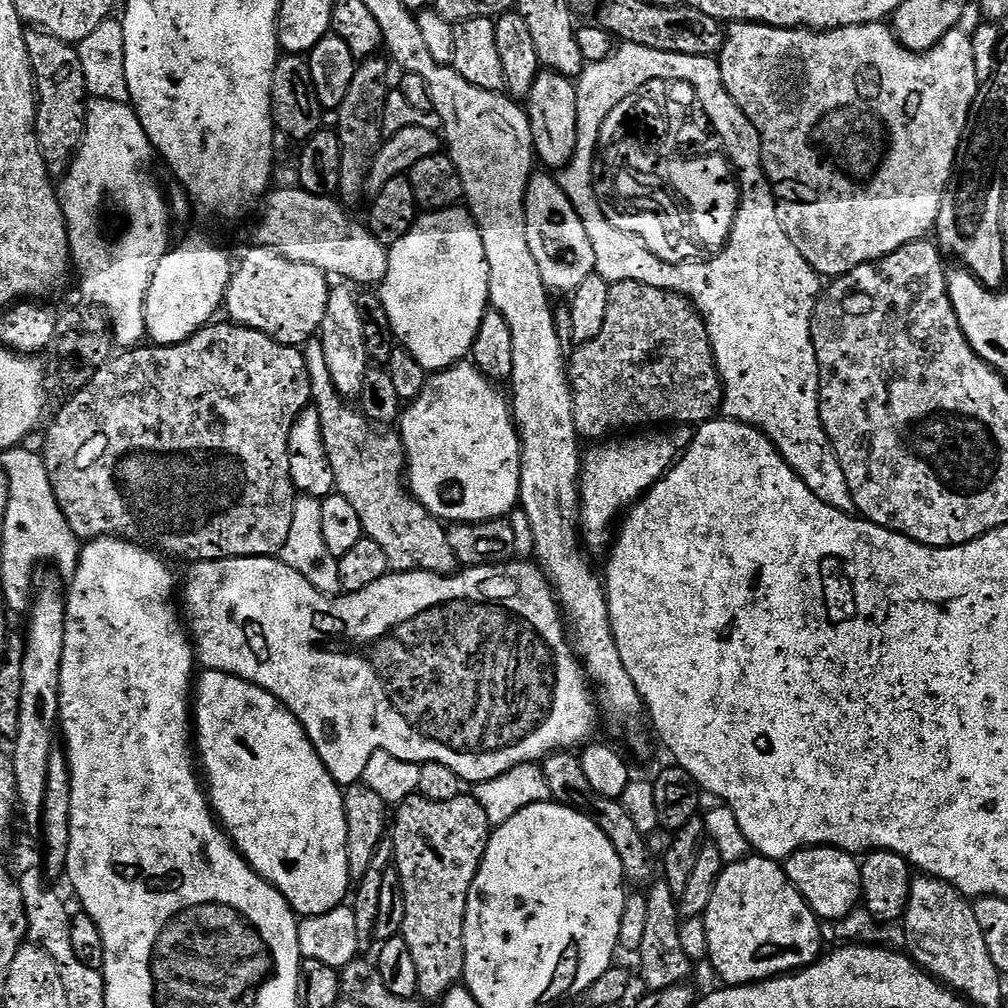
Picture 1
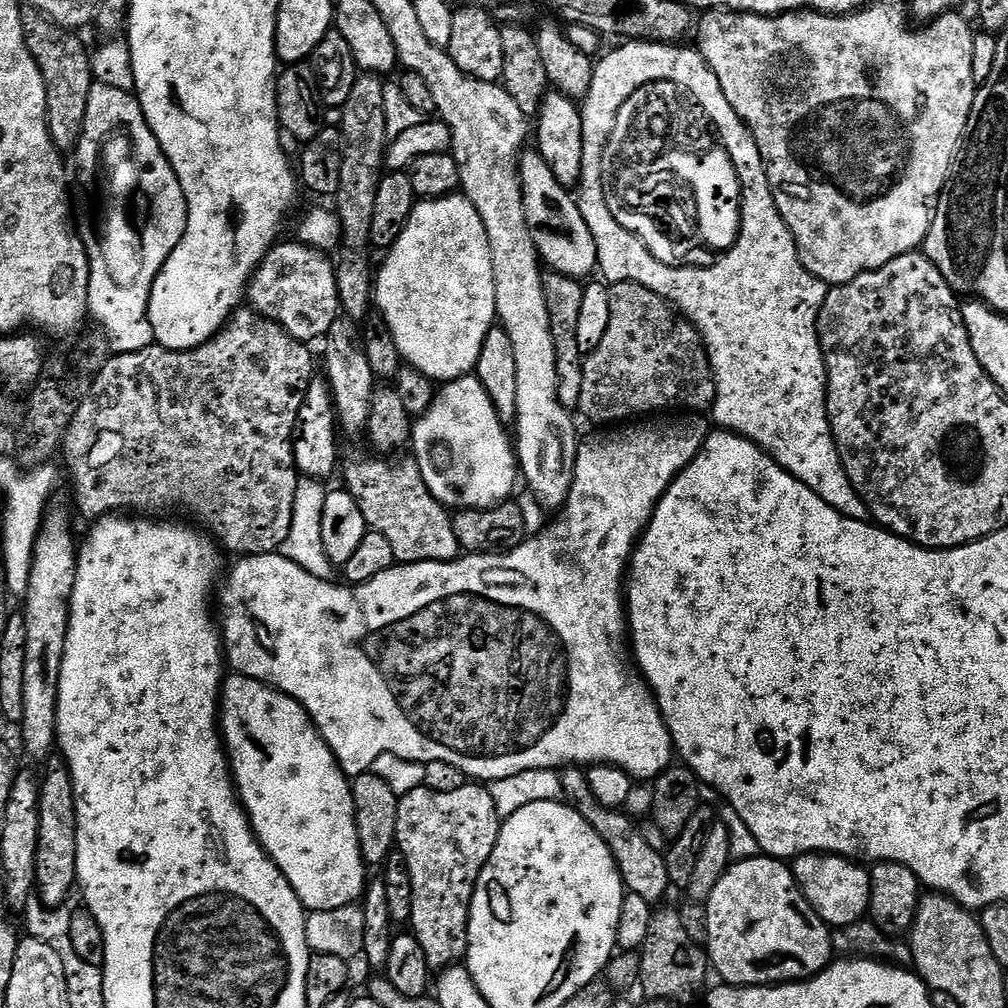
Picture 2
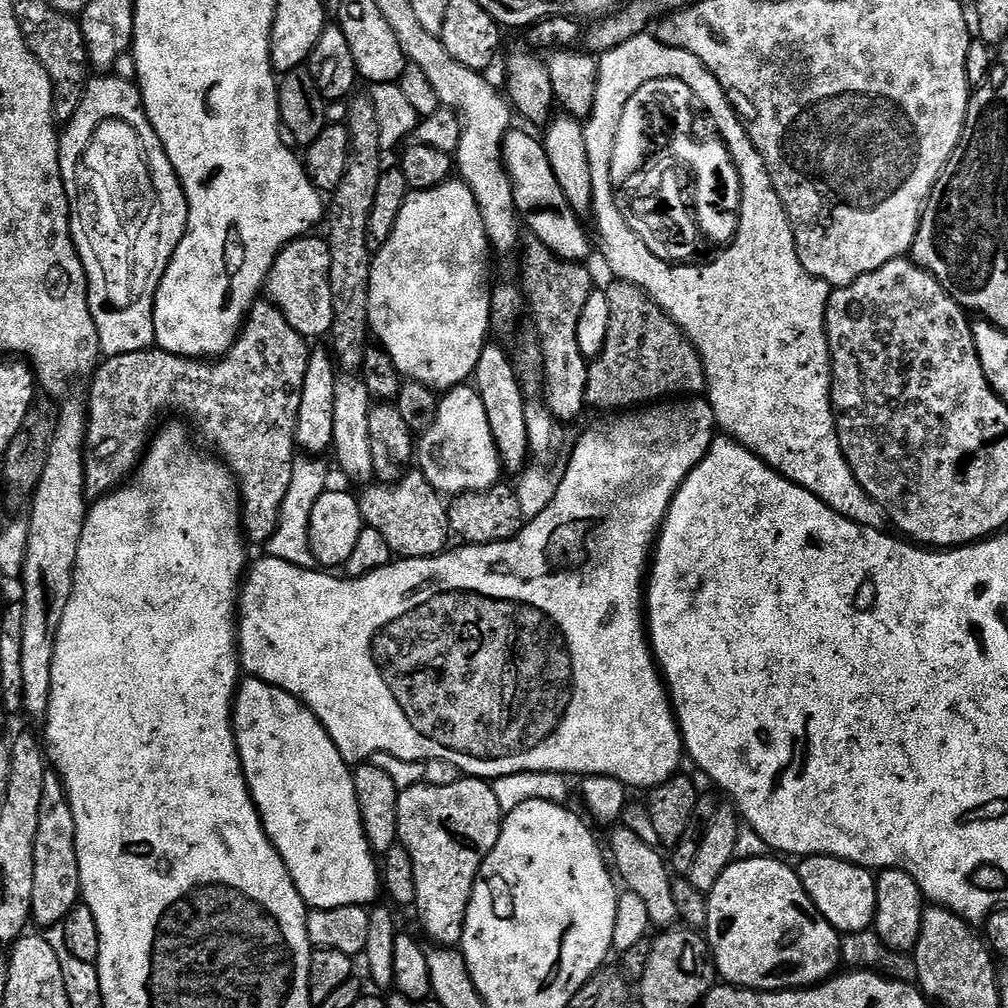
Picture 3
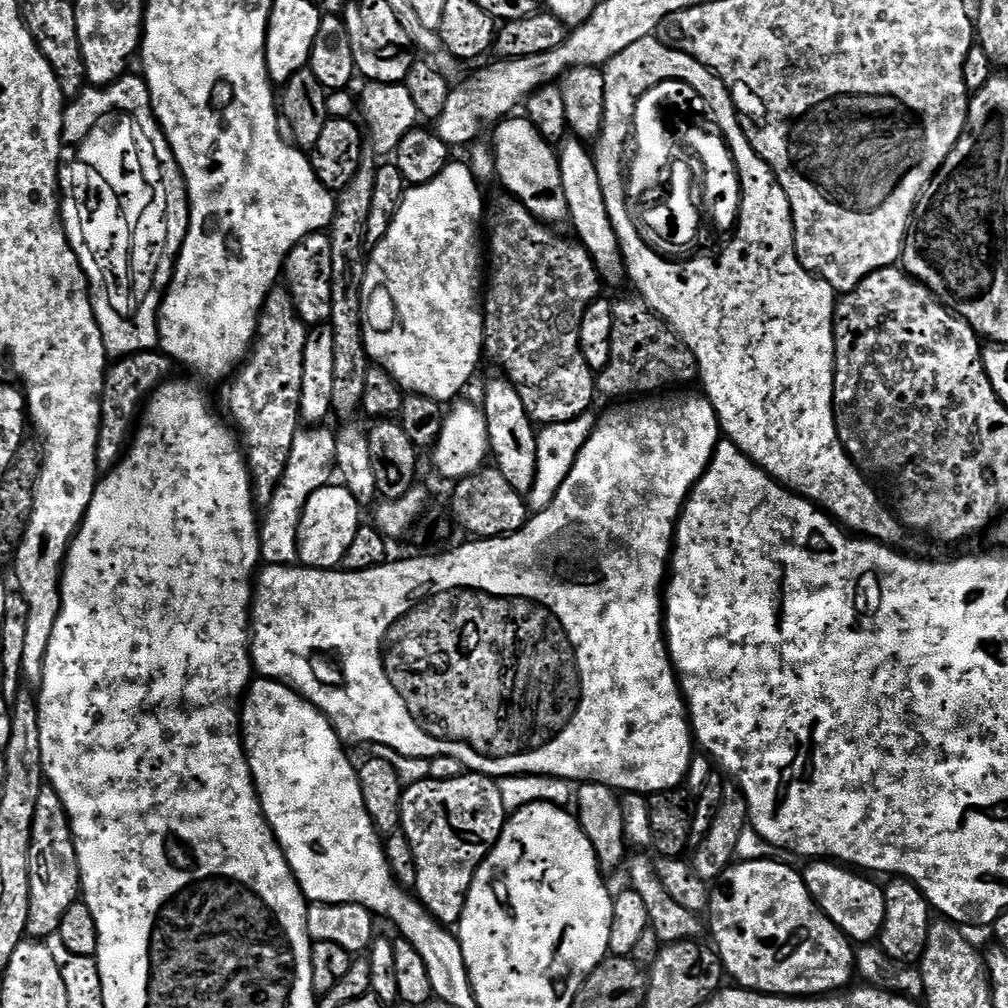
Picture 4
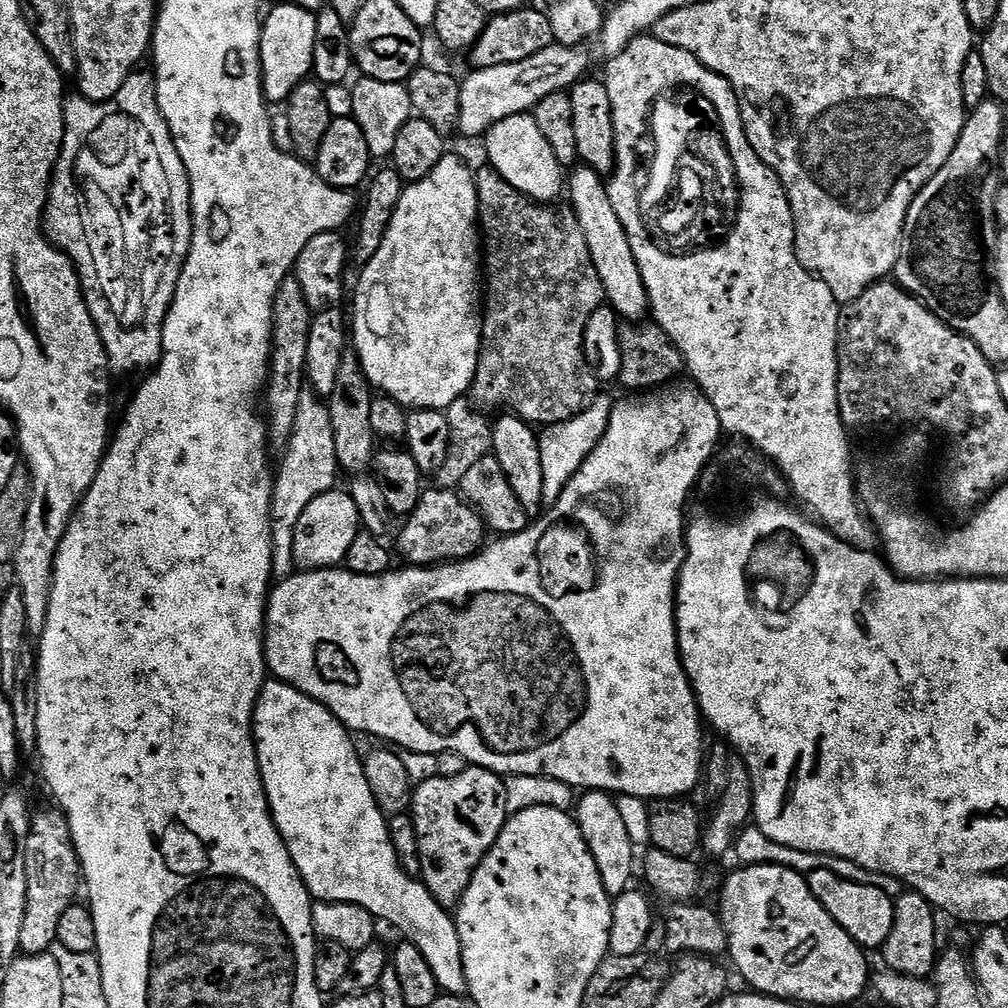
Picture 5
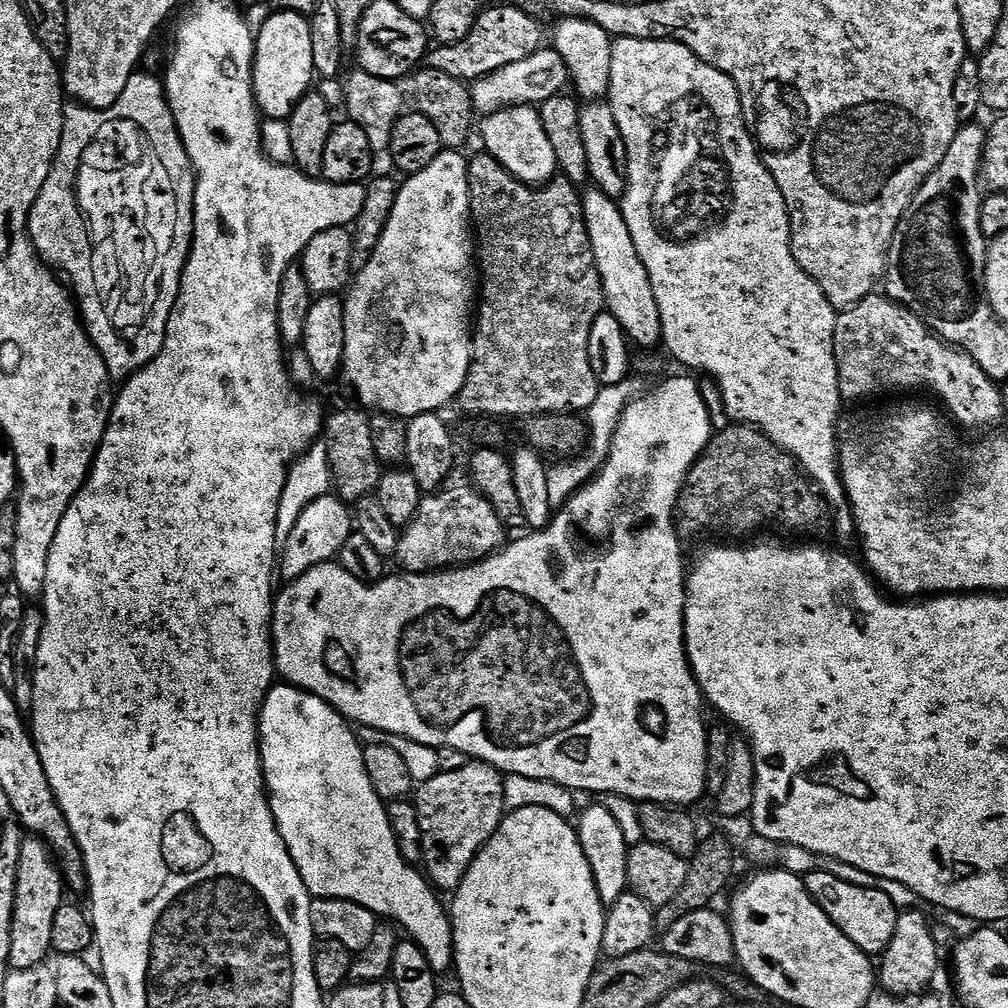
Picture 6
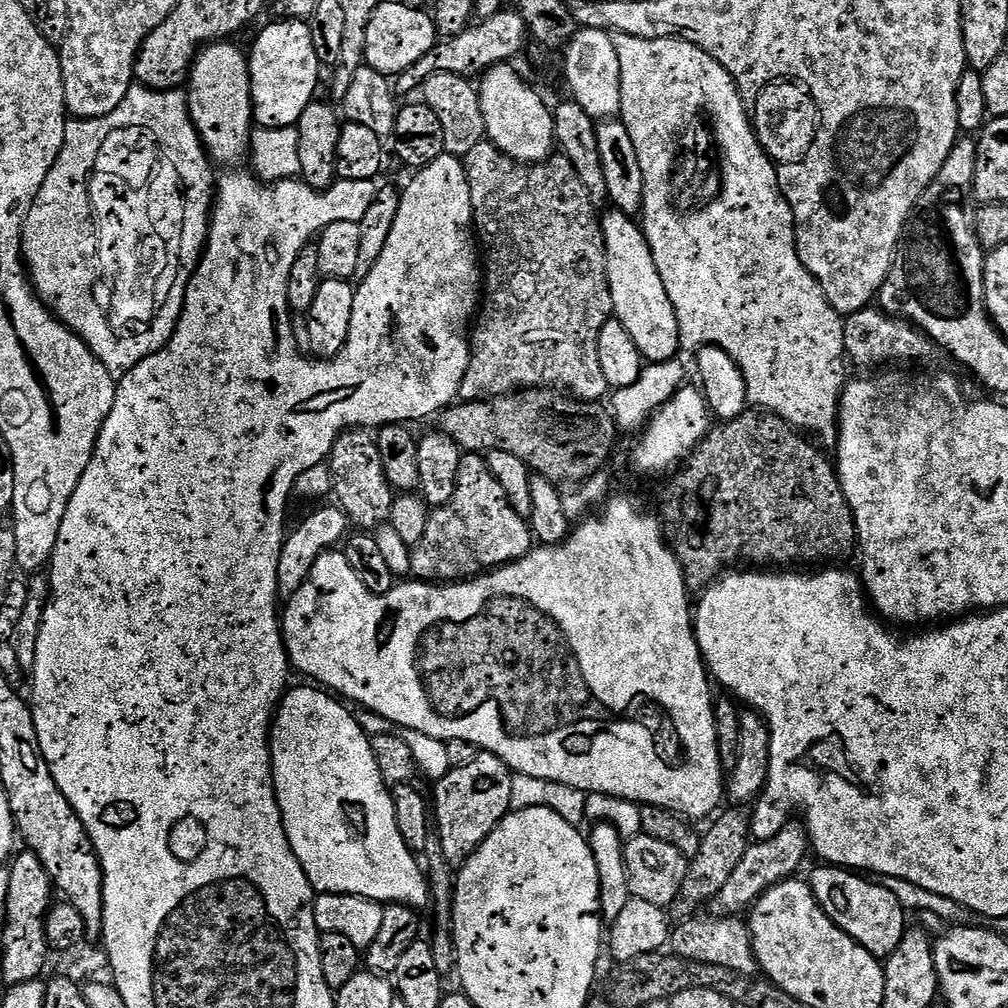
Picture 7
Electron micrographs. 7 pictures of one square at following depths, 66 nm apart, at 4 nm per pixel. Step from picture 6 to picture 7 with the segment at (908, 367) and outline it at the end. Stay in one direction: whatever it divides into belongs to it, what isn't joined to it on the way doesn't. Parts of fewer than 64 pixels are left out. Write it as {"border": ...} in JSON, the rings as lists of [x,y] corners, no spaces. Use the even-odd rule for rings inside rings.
{"border":[[[876,306],[852,312],[844,320],[844,355],[860,370],[880,370],[885,366],[908,366],[911,360],[924,360],[934,352],[934,345],[915,324],[889,316]]]}

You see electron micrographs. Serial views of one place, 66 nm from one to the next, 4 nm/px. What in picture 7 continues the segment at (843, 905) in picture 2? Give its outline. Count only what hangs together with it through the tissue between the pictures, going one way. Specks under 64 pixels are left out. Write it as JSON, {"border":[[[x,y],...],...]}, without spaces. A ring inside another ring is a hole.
{"border":[[[820,866],[810,877],[812,893],[816,901],[833,922],[844,931],[851,940],[857,940],[862,947],[874,957],[886,958],[898,950],[898,942],[902,942],[902,934],[906,927],[906,910],[883,888],[879,882],[870,881],[860,874],[853,874],[840,866]]]}

